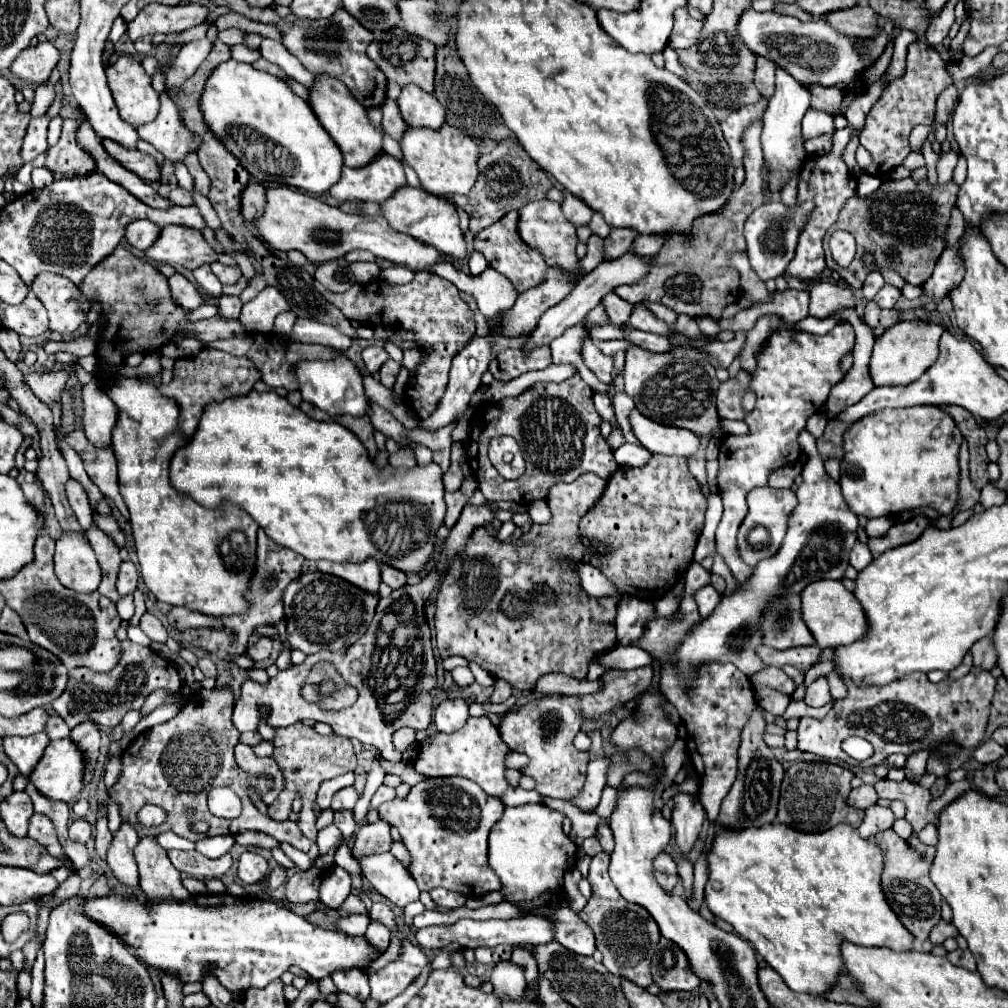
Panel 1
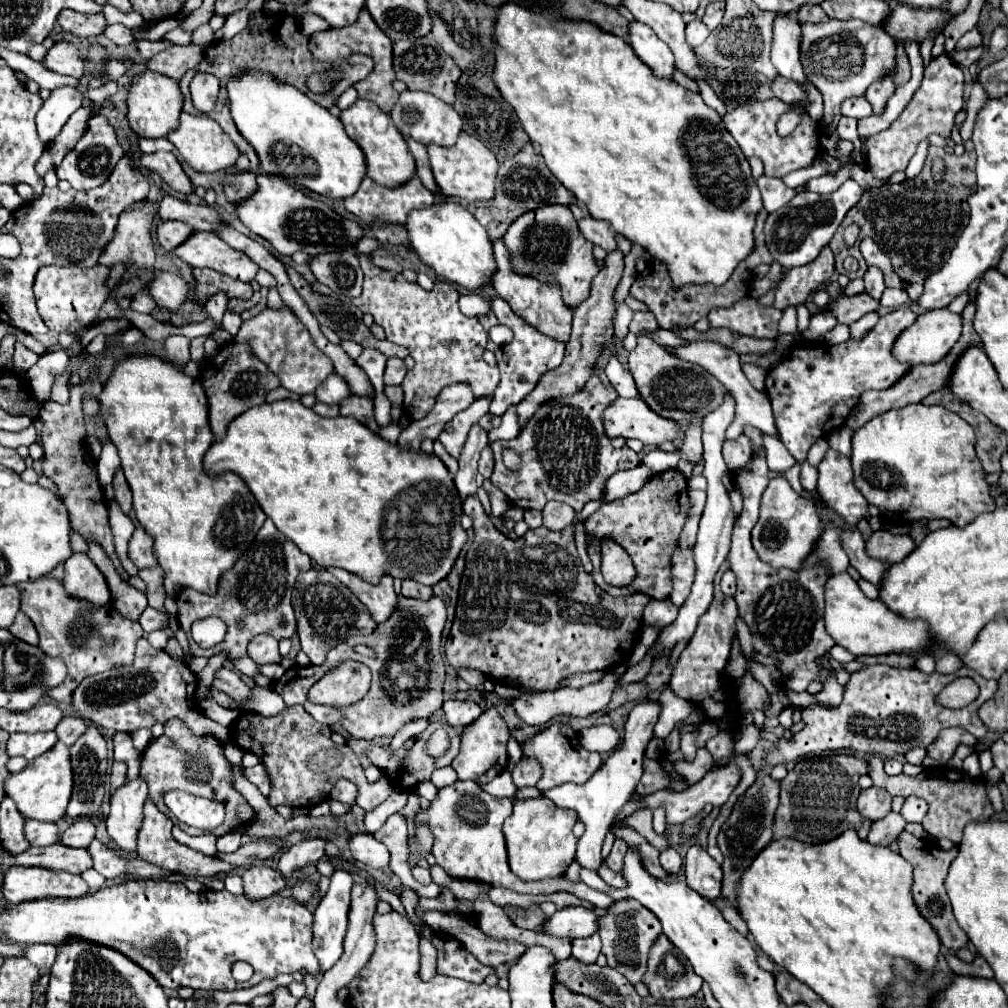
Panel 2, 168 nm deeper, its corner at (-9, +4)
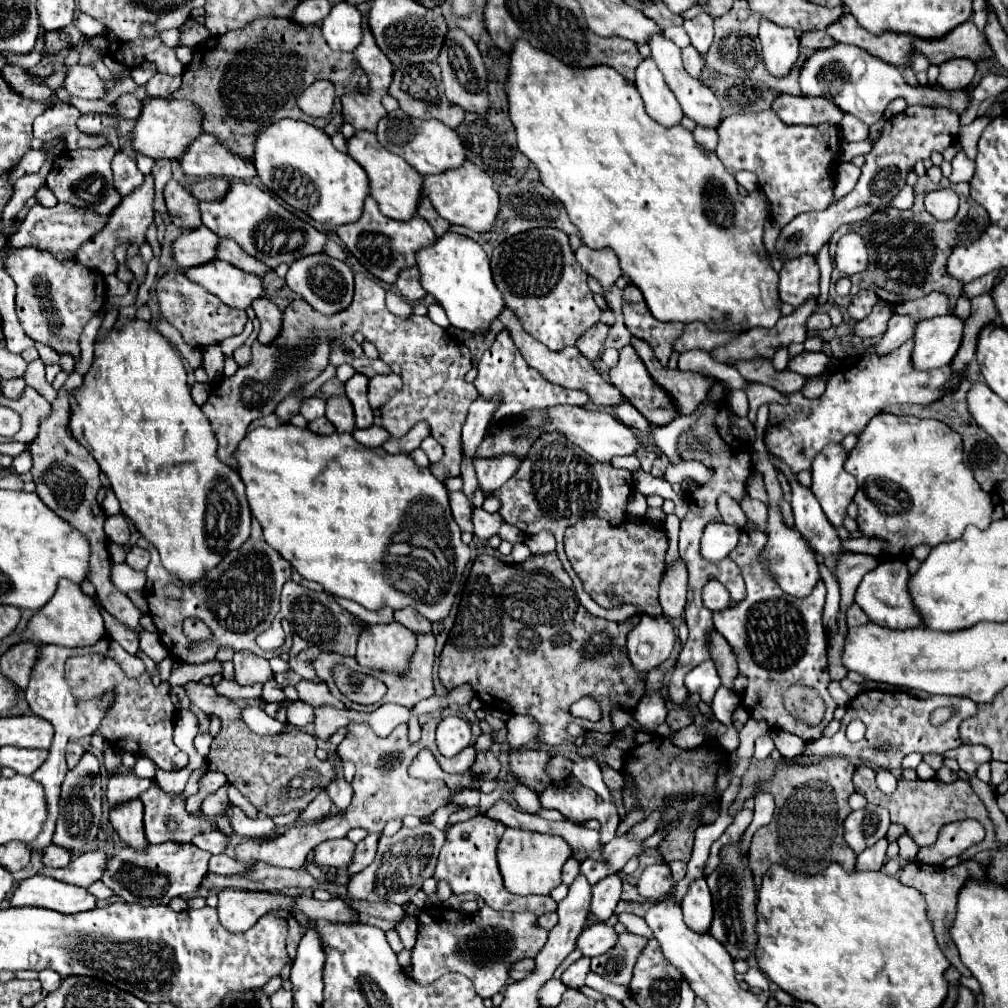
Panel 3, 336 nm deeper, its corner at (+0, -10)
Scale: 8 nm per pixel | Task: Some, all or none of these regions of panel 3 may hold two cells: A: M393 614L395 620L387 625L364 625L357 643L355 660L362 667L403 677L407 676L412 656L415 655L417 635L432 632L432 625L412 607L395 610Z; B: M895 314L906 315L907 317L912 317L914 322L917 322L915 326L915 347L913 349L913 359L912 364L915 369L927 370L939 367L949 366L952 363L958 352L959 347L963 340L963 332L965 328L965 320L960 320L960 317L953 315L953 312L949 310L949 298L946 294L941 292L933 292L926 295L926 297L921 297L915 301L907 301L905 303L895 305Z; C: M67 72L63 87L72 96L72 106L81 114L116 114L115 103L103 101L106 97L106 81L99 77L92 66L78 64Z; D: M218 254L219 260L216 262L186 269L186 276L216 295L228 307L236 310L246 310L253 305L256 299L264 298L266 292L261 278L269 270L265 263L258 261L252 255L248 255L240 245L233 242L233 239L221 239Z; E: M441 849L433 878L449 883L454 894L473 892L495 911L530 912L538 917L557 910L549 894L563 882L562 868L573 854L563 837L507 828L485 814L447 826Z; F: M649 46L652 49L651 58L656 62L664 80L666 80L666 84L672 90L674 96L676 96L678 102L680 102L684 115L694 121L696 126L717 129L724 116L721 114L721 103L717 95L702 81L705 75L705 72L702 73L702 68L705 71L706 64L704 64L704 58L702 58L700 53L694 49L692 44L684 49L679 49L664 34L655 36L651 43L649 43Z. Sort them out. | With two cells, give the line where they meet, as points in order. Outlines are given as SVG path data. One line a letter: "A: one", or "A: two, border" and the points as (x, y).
A: two, border (395, 620), (406, 627), (416, 636)
B: two, border (951, 312), (932, 316), (917, 322)
C: two, border (72, 96), (87, 99), (102, 100)
D: two, border (219, 260), (230, 262), (234, 266), (260, 278)
E: two, border (506, 827), (496, 846), (497, 866), (503, 885), (516, 894), (548, 894)
F: two, border (681, 49), (680, 55), (683, 68), (693, 78), (701, 80)

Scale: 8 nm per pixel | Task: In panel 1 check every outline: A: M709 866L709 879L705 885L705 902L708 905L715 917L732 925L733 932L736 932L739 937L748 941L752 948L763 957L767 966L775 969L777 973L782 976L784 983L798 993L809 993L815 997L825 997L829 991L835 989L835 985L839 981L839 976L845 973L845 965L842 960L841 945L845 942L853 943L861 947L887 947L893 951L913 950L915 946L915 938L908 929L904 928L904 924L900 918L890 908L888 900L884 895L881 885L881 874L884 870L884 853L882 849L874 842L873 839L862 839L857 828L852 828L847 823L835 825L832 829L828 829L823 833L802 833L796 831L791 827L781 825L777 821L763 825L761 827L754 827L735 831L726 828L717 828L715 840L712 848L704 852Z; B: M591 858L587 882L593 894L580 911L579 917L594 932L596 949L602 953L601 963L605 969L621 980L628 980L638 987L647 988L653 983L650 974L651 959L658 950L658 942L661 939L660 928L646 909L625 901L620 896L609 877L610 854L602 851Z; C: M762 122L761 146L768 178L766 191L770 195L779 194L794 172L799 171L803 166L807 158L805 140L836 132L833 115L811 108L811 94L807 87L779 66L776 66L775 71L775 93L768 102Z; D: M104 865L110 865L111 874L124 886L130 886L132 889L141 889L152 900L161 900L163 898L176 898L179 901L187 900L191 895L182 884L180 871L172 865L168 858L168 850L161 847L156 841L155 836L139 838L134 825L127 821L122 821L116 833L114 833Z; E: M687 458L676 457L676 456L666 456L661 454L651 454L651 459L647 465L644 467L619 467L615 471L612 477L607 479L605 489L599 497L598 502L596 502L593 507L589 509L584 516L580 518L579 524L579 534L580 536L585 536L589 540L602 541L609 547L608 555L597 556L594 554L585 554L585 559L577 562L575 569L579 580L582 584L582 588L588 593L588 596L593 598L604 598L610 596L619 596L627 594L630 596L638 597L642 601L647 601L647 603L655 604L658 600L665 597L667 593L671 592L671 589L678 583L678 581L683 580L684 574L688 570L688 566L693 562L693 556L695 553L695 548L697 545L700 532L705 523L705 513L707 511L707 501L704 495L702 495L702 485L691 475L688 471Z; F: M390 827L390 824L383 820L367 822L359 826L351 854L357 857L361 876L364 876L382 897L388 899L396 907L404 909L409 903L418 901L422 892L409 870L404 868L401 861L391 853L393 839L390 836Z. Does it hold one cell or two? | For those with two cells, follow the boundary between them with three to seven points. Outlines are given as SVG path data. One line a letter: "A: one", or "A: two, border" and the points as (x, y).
A: one
B: one
C: two, border (810, 107), (803, 115), (800, 124), (801, 135), (805, 139)
D: two, border (139, 838), (133, 849), (133, 856), (137, 865), (138, 887)
E: two, border (583, 560), (597, 567), (613, 584), (613, 587), (619, 594)
F: two, border (390, 852), (376, 852), (357, 857)

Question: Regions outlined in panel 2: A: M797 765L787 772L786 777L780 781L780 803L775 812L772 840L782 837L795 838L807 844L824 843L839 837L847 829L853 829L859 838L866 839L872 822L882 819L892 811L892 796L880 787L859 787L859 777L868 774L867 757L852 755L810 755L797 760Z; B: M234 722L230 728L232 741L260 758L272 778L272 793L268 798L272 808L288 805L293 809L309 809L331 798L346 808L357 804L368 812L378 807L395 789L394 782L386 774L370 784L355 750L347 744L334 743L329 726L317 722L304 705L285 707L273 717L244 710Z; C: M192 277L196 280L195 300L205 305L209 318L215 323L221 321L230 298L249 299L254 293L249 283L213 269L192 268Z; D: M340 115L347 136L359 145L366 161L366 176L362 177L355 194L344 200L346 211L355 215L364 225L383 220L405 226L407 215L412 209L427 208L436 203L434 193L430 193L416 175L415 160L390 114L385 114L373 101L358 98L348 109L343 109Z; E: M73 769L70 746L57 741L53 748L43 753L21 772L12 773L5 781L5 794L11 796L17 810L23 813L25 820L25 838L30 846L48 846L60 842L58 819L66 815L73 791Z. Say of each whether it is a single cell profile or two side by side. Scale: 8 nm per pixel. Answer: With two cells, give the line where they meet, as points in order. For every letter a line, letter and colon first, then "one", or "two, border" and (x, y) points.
A: two, border (862, 789), (856, 798), (855, 805), (865, 817), (872, 821)
B: two, border (331, 797), (332, 787), (341, 778), (347, 778), (357, 788), (356, 803)
C: two, border (229, 298), (224, 292), (218, 291), (212, 294), (203, 304)
D: two, border (415, 173), (401, 184), (392, 186), (379, 184), (370, 176), (366, 176)
E: two, border (26, 819), (32, 818), (54, 822)

